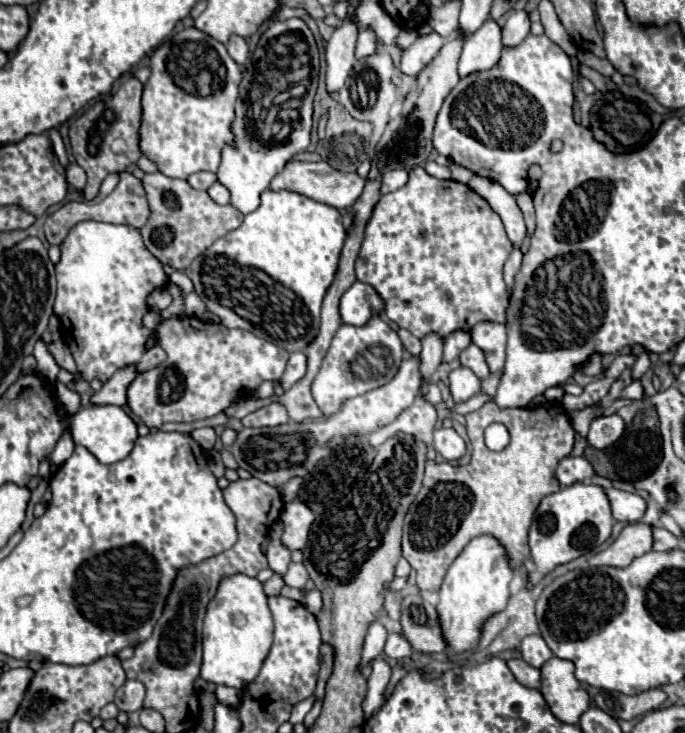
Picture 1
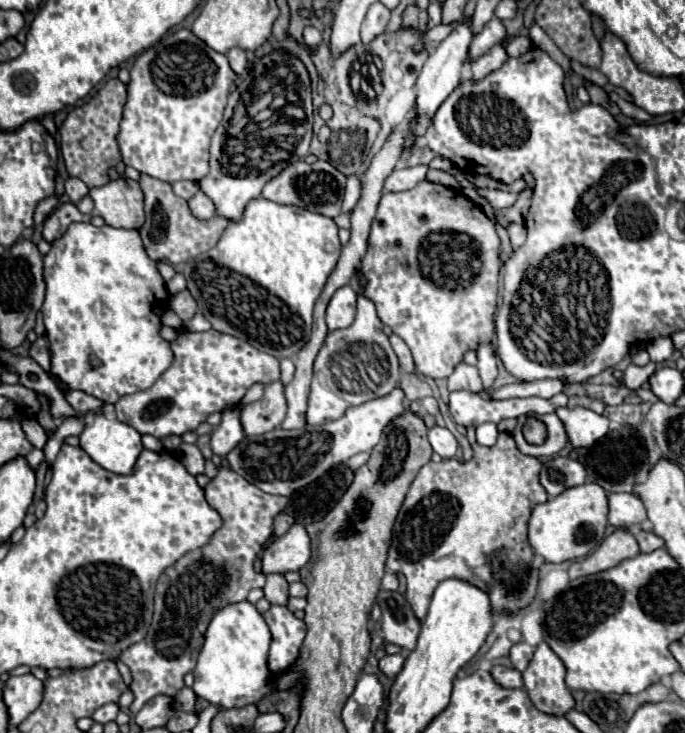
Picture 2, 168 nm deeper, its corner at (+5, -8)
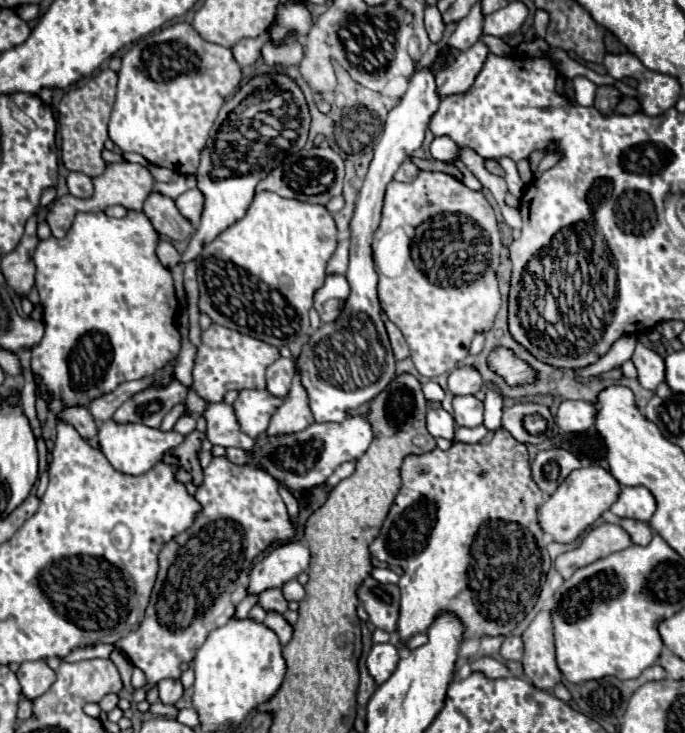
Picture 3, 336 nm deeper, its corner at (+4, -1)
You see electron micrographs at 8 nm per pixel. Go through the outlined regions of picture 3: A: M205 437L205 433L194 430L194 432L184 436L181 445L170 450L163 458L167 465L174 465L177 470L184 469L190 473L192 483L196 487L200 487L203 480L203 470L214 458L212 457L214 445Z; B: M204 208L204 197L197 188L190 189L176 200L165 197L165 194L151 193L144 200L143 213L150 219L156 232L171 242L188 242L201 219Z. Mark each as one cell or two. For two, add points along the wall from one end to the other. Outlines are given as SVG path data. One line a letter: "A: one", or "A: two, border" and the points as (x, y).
A: two, border (204, 438), (201, 441), (198, 453), (198, 462), (203, 469)
B: two, border (174, 200), (173, 202), (177, 210), (194, 228)

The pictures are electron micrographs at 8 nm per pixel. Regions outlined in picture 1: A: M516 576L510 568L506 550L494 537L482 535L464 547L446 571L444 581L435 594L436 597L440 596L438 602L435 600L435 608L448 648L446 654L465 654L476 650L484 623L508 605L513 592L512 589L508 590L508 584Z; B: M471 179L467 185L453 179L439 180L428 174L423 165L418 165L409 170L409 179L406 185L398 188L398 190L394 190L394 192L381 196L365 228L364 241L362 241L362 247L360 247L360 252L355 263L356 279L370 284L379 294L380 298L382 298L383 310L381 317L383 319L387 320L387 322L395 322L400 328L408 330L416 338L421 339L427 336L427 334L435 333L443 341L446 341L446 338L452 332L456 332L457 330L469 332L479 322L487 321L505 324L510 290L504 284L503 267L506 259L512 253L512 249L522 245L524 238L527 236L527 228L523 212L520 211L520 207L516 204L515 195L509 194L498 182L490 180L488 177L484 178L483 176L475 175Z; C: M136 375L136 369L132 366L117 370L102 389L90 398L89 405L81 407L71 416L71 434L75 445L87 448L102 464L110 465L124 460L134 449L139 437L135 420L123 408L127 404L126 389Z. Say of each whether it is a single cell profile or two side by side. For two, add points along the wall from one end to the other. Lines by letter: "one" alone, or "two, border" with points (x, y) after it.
A: one
B: two, border (466, 185), (473, 189), (500, 218), (509, 241), (515, 246)
C: two, border (89, 405), (115, 404), (122, 407)

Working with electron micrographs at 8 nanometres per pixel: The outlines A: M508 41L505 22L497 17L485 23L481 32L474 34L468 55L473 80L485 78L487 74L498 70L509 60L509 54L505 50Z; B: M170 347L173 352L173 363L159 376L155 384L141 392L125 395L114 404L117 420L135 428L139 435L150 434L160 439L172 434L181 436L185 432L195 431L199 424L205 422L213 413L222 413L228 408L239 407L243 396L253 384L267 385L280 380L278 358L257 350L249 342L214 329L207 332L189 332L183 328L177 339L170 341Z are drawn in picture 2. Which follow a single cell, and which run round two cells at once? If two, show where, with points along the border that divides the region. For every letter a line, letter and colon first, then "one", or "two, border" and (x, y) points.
A: two, border (505, 42), (495, 43), (484, 53), (470, 61)
B: one

